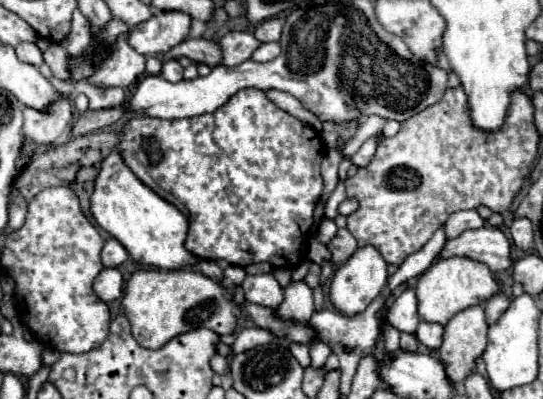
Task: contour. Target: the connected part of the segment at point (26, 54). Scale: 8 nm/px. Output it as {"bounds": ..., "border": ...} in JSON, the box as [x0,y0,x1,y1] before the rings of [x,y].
{"bounds":[16,43,44,67],"border":[[[20,43],[20,45],[16,47],[16,55],[18,55],[20,61],[30,63],[30,65],[36,65],[36,67],[40,67],[40,65],[44,63],[42,51],[40,51],[34,43]]]}

